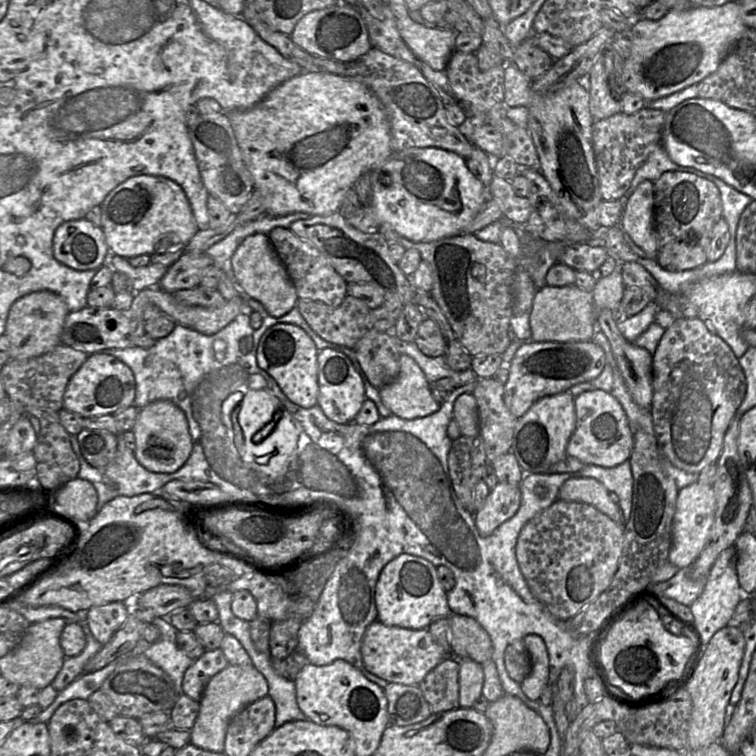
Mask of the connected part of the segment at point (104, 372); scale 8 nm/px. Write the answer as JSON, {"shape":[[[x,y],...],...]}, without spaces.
{"shape":[[[103,353],[89,355],[71,377],[64,392],[64,408],[83,418],[113,415],[119,410],[134,406],[136,383],[132,370],[118,358]]]}

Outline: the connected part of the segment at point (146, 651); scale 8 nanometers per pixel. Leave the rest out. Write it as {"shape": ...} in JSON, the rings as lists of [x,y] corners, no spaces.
{"shape":[[[156,617],[152,623],[159,629],[160,639],[155,643],[148,643],[141,638],[130,656],[143,654],[153,664],[164,670],[172,679],[177,694],[181,695],[184,673],[195,660],[177,646],[178,631],[170,624],[168,617]]]}

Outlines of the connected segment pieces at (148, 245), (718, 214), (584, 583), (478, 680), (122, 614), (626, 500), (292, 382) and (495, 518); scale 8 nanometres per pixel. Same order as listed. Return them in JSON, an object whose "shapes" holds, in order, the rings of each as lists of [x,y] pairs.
{"shapes":[[[[163,176],[129,177],[107,194],[100,207],[101,228],[110,253],[126,259],[185,249],[199,231],[185,192],[176,182]]],[[[666,171],[653,183],[657,262],[670,271],[701,266],[708,261],[707,248],[713,227],[723,216],[719,189],[713,182],[683,171]]],[[[557,499],[522,528],[516,543],[519,568],[534,597],[558,620],[567,621],[595,600],[611,583],[624,544],[624,525],[618,524],[594,506]]],[[[469,658],[462,659],[459,669],[459,706],[470,708],[482,696],[483,666]]],[[[117,601],[90,608],[85,618],[94,638],[105,645],[122,627],[129,614],[130,605]]],[[[626,460],[612,468],[586,465],[582,470],[572,472],[573,477],[593,478],[601,482],[609,492],[618,496],[618,505],[622,510],[624,521],[630,518],[633,494],[633,476],[630,461]]],[[[278,323],[262,335],[256,354],[257,365],[271,376],[283,394],[295,405],[311,408],[318,401],[318,363],[314,341],[299,326]]],[[[499,482],[490,491],[484,506],[474,514],[480,535],[491,535],[501,524],[516,514],[520,504],[520,485]]]]}

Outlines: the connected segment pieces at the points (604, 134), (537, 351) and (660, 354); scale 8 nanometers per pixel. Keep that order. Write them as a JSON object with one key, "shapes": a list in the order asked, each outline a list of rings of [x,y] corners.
{"shapes":[[[[643,107],[634,114],[619,112],[608,118],[594,121],[592,145],[598,170],[600,194],[605,201],[621,199],[641,165],[657,145],[662,145],[662,133],[666,113]]],[[[593,339],[576,342],[526,342],[506,364],[508,379],[504,384],[504,403],[517,418],[521,418],[539,399],[555,395],[582,382],[598,377],[607,364],[602,347]]],[[[701,316],[676,317],[673,324],[665,329],[653,356],[652,385],[652,421],[663,457],[677,468],[697,474],[706,466],[717,463],[725,433],[747,389],[744,372],[730,346],[708,330]]]]}

